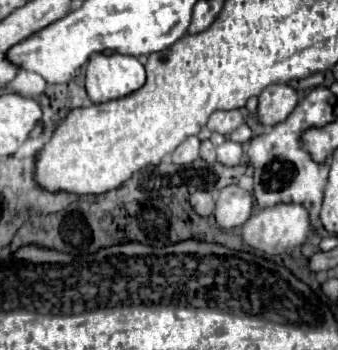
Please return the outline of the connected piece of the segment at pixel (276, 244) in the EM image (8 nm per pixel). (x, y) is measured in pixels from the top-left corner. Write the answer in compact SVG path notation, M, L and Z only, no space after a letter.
M279 204L273 208L261 210L241 226L243 242L253 250L261 250L271 256L277 256L287 250L293 250L295 246L301 246L309 234L313 234L313 226L309 224L307 210L299 204Z

